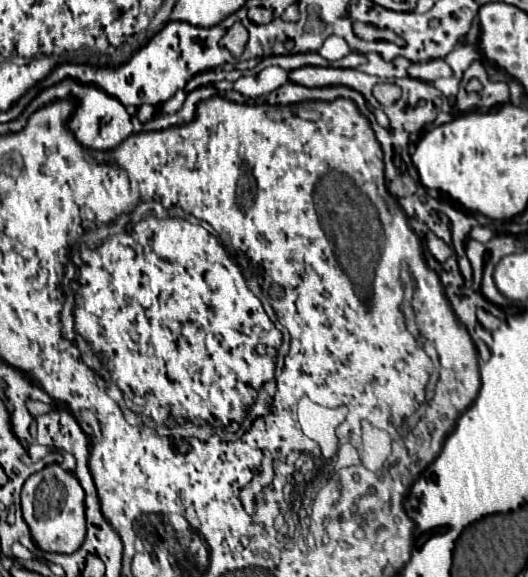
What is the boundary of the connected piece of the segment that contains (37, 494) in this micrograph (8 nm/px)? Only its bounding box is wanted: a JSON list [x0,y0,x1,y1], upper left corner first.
[22,463,86,553]

